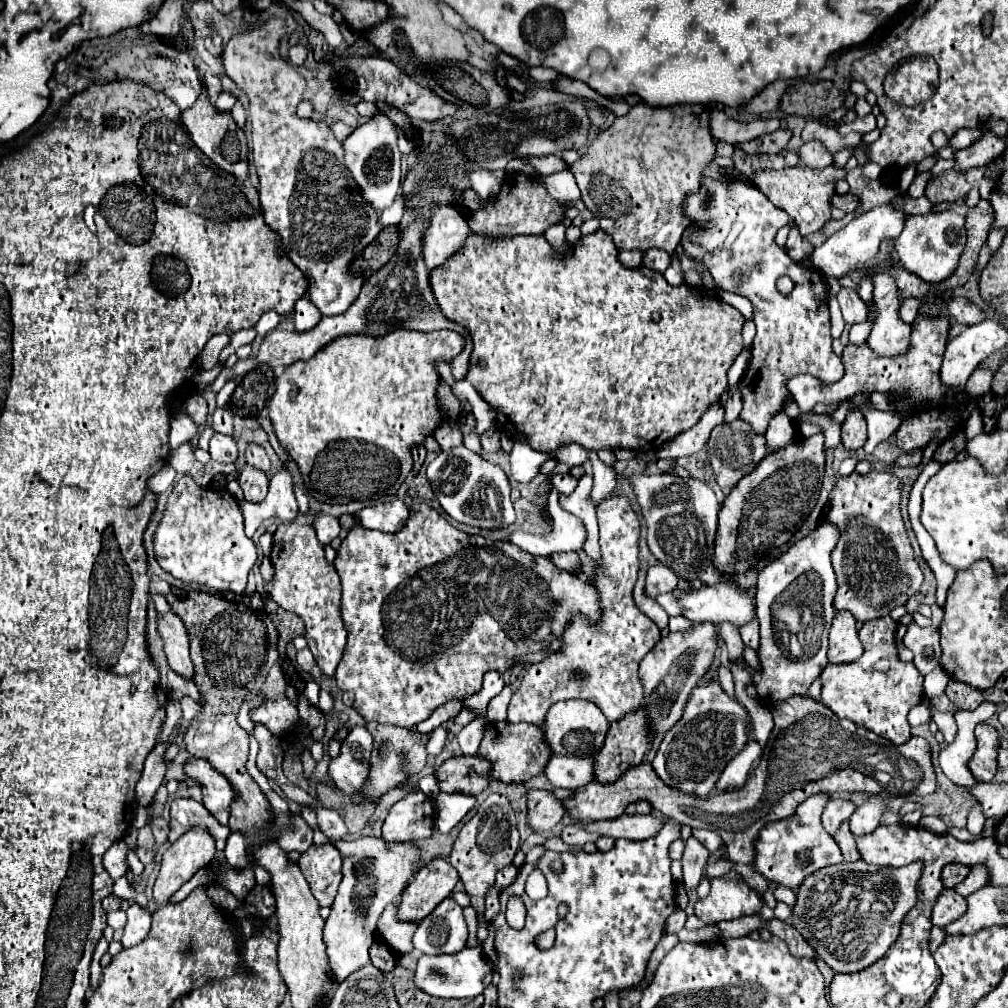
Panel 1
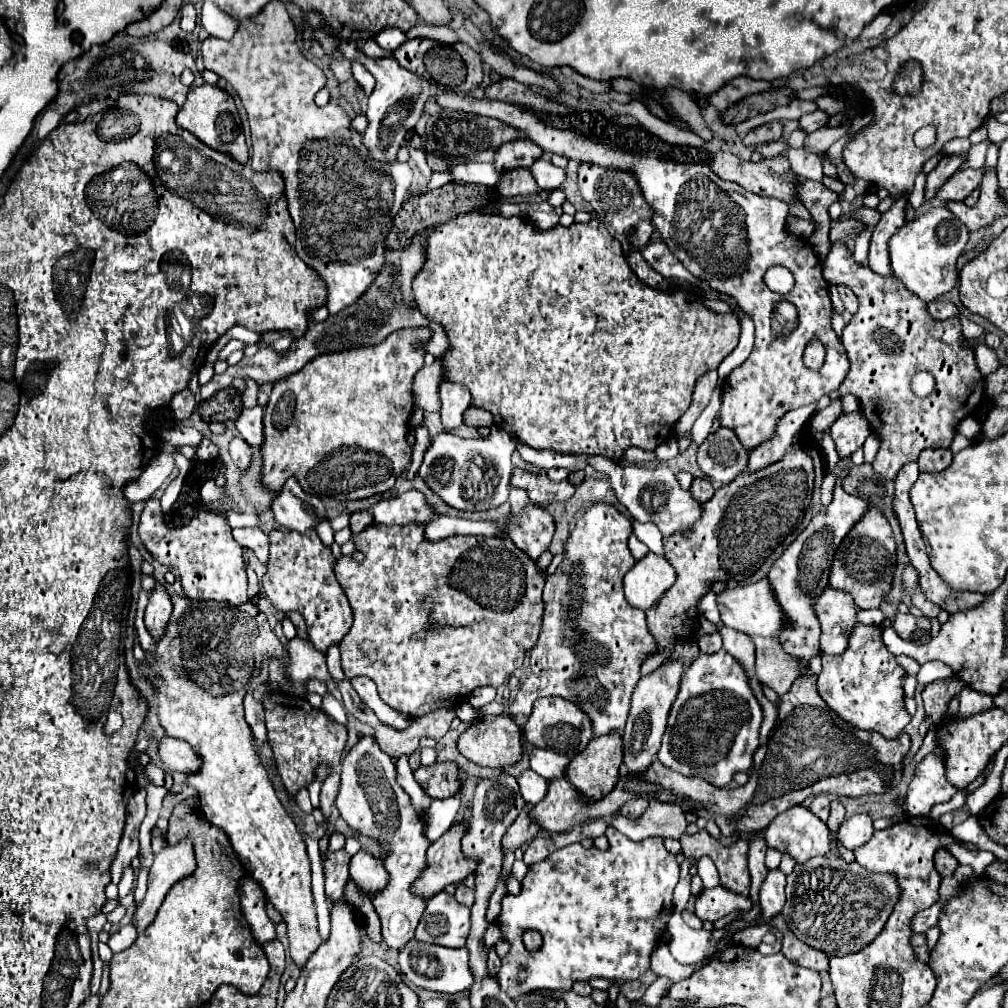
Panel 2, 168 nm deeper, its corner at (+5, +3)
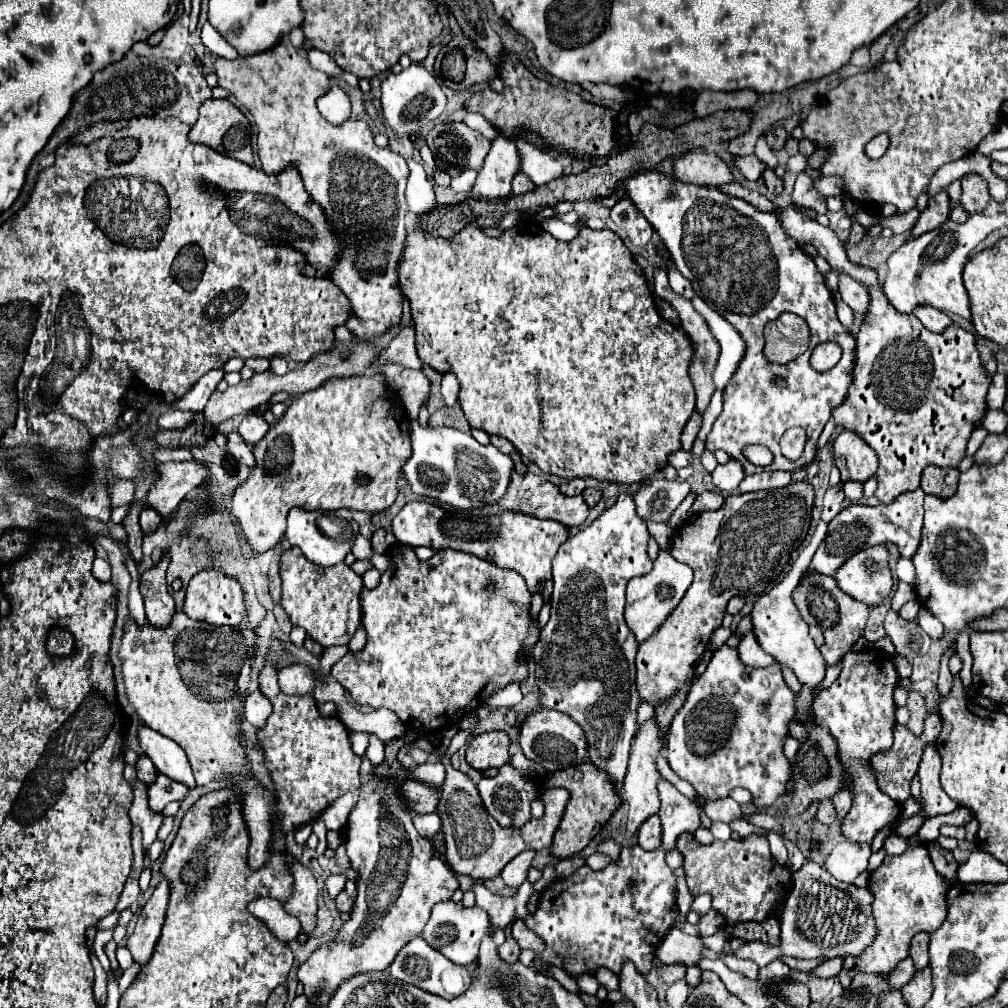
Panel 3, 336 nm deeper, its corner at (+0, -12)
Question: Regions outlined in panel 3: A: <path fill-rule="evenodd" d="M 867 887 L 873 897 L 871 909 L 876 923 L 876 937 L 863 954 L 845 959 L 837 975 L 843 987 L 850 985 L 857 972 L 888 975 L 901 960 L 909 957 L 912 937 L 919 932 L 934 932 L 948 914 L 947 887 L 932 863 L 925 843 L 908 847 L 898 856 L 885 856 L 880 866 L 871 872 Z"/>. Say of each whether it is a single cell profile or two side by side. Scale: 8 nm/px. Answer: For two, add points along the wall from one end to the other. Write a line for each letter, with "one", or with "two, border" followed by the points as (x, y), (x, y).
A: one

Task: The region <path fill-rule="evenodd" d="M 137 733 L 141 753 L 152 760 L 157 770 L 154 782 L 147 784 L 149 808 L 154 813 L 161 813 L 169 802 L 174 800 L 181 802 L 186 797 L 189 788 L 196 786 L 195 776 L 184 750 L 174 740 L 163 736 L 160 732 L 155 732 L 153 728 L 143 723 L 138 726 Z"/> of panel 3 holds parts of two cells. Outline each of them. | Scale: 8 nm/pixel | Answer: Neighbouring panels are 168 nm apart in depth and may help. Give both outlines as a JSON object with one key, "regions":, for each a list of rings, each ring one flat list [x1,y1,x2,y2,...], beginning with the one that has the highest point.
{"regions":[[[143,723,138,726,137,733,141,753,152,760,157,772,190,789,196,786,187,756,174,740,163,736,160,732,155,732,153,728]],[[157,772,154,782,147,784,149,808,154,813,161,813,169,802,181,802,188,790,188,786]]]}

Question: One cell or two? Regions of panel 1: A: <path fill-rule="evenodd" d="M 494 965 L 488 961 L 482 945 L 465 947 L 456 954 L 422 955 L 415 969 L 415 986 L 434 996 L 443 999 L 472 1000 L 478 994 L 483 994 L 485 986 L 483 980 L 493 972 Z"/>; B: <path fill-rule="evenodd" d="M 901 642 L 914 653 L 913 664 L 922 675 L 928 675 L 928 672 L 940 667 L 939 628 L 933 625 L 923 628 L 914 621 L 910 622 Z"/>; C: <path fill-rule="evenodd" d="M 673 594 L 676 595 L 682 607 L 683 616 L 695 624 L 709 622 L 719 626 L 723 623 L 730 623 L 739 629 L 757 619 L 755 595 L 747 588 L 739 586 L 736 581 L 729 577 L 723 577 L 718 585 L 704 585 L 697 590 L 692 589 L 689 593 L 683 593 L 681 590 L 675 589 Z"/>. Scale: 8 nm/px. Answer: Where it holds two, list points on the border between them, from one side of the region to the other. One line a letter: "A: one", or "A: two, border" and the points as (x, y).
A: one
B: one
C: one

